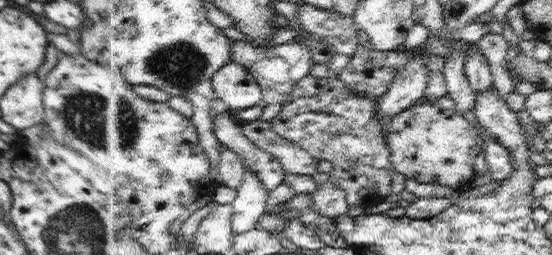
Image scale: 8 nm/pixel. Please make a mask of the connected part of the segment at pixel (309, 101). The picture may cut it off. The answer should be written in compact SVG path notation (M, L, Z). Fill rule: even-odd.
M314 75L305 77L296 89L288 95L282 111L272 119L275 130L284 137L292 140L296 145L310 150L319 160L332 162L335 167L330 172L331 180L348 191L349 203L352 207L362 205L368 207L377 203L384 203L386 197L392 193L394 185L393 151L388 140L388 123L390 118L382 119L379 112L378 98L355 94L349 85L340 77L318 78Z

